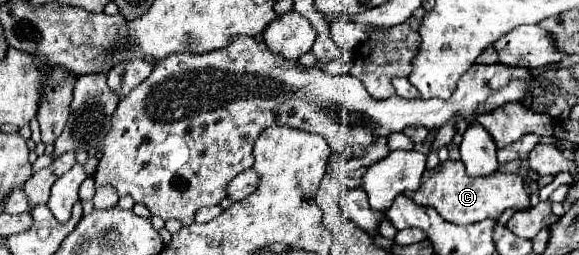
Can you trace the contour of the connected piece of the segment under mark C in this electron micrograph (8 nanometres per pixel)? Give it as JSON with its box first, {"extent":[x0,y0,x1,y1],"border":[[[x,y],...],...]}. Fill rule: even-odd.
{"extent":[411,161,529,225],"border":[[[443,161],[435,169],[423,173],[421,187],[411,195],[417,205],[433,207],[445,221],[455,225],[469,225],[483,219],[499,219],[499,215],[509,207],[527,209],[529,197],[523,187],[523,179],[515,173],[491,173],[485,177],[469,177],[461,161]]]}

